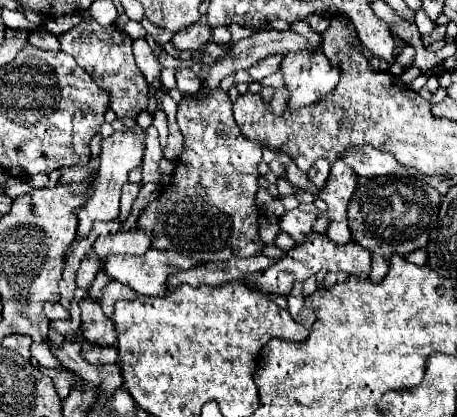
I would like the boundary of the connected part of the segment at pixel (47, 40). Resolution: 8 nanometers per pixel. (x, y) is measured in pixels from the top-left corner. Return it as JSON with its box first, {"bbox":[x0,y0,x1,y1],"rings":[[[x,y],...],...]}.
{"bbox":[29,25,59,51],"rings":[[[41,25],[41,27],[37,27],[35,31],[29,33],[29,43],[39,47],[39,49],[49,49],[49,51],[57,51],[59,49],[57,37],[53,33],[49,33],[45,29],[45,25]]]}

